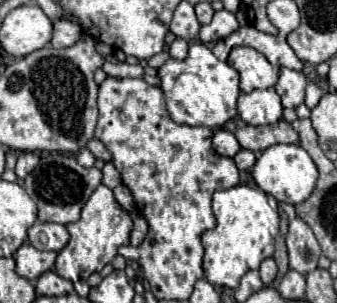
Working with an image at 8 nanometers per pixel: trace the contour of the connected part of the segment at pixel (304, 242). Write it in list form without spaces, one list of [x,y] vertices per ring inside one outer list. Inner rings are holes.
[[[294,218],[290,222],[286,234],[286,246],[288,246],[288,258],[292,270],[298,270],[300,274],[308,274],[316,270],[320,258],[320,246],[308,224],[302,222],[300,218]]]

